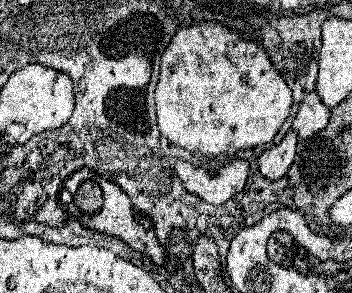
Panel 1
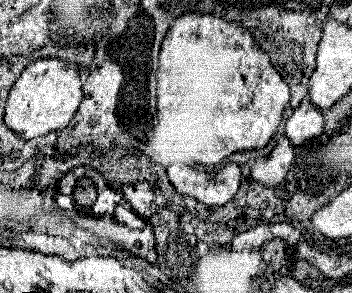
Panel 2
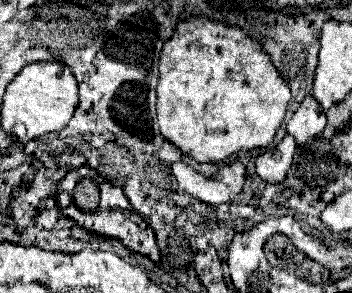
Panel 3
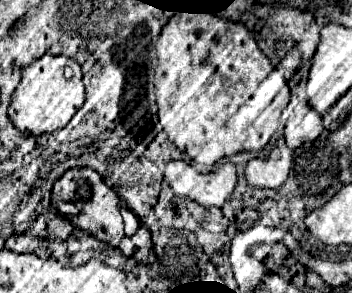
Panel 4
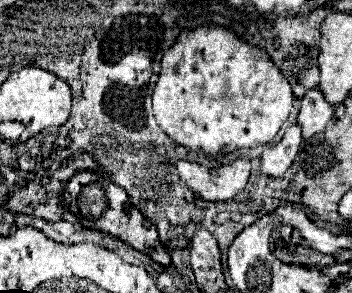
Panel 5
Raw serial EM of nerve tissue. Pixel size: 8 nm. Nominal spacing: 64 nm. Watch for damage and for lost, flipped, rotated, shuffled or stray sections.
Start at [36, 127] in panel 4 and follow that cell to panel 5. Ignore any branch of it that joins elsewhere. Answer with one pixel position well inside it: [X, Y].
[36, 98]

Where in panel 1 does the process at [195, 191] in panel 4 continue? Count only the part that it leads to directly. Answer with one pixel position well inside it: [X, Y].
[218, 188]

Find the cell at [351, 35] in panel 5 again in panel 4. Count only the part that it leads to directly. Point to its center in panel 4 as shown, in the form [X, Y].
[337, 65]

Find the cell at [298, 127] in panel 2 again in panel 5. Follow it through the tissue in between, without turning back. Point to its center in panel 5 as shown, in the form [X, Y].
[315, 115]

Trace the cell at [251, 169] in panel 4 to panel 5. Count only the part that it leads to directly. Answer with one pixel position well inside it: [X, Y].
[276, 161]

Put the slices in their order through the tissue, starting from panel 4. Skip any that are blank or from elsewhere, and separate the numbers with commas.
4, 2, 3, 1, 5

